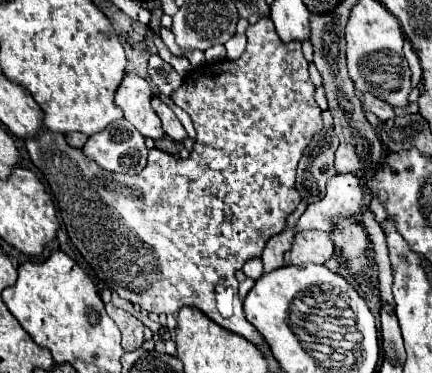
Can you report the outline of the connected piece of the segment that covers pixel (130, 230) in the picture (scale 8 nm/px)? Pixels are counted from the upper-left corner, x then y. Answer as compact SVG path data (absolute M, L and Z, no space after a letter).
M261 18L255 24L251 24L247 28L247 48L243 52L243 56L239 60L223 60L217 64L209 64L209 66L201 66L197 70L193 70L181 84L181 88L177 88L171 94L171 100L183 108L191 120L196 130L196 138L194 140L194 149L191 156L187 159L174 158L170 154L165 154L161 150L149 150L149 162L147 166L141 170L141 174L135 176L125 176L125 174L111 174L103 168L99 168L93 160L89 160L81 150L69 146L65 142L65 136L59 132L51 132L51 130L43 130L39 138L33 140L25 140L27 152L31 156L31 162L43 172L45 180L49 180L51 192L57 200L61 218L65 222L65 228L69 232L69 238L73 240L73 244L79 248L79 252L85 256L85 260L91 264L95 276L105 282L109 288L113 288L121 298L129 300L131 304L139 304L143 310L147 312L155 312L155 314L177 314L183 306L197 306L207 318L211 318L213 322L217 322L219 326L247 338L249 342L253 342L257 348L263 348L265 338L261 336L261 332L247 322L245 312L243 312L243 300L239 296L239 282L235 278L235 272L243 268L243 264L249 258L257 258L263 252L265 242L279 234L285 228L285 220L287 216L299 206L301 196L295 188L295 170L297 170L297 162L301 160L305 148L309 146L311 138L323 130L323 118L321 118L321 108L315 102L315 86L309 78L307 72L307 60L301 52L301 42L299 40L291 40L291 42L281 42L281 38L277 36L277 30L273 28L273 20L271 18Z

